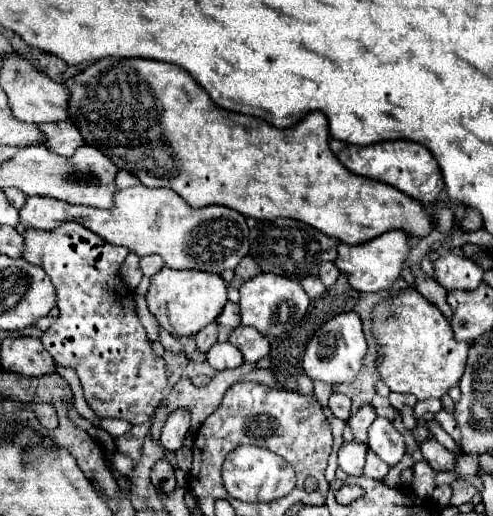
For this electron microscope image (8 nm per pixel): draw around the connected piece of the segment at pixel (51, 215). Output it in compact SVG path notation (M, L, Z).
M145 185L117 191L115 205L111 209L97 209L87 205L71 205L51 197L27 197L27 203L19 211L21 225L25 229L51 231L53 223L77 219L91 231L113 245L123 245L129 251L141 255L157 253L171 269L199 269L221 273L235 269L239 261L249 253L249 227L245 217L229 207L209 205L203 209L191 209L175 191L149 189Z

